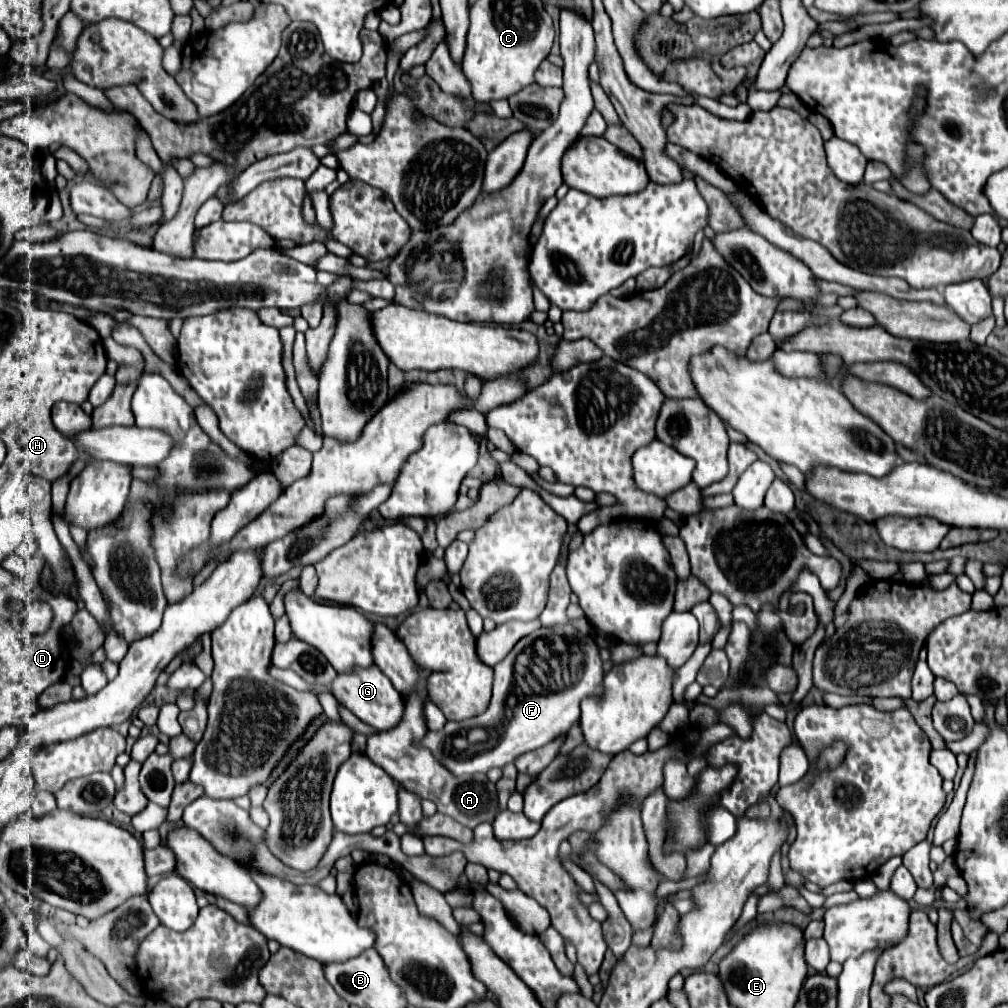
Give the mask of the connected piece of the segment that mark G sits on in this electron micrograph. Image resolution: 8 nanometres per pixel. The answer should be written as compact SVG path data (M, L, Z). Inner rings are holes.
M368 667L366 671L350 671L350 675L336 675L330 691L334 697L350 709L358 719L376 727L378 731L388 731L396 727L404 715L404 699L390 687L390 679L378 671L378 667Z

